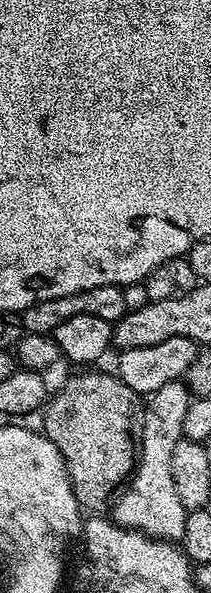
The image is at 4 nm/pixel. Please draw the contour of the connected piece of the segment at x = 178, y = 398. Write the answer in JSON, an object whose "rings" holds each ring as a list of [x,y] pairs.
{"rings":[[[184,380],[172,381],[159,391],[148,394],[145,401],[145,422],[143,423],[143,439],[141,451],[137,458],[137,468],[133,470],[133,476],[125,487],[117,504],[111,510],[111,517],[116,524],[124,529],[133,529],[136,533],[143,533],[147,537],[156,537],[170,543],[180,542],[183,535],[183,523],[185,522],[186,509],[179,499],[179,491],[175,491],[175,479],[171,479],[171,455],[175,455],[175,447],[183,440],[183,419],[187,419],[191,394]]]}

